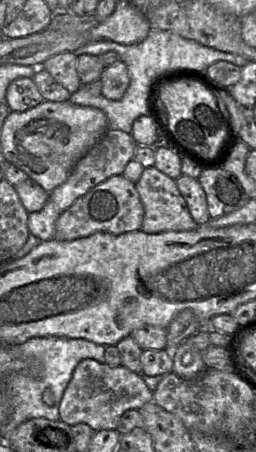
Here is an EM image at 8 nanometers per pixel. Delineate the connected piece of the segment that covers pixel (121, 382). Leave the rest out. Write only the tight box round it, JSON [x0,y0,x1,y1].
[59,359,153,431]

